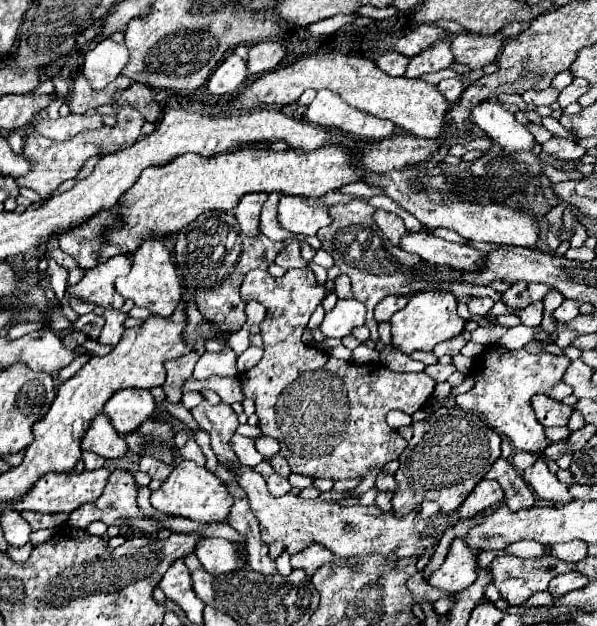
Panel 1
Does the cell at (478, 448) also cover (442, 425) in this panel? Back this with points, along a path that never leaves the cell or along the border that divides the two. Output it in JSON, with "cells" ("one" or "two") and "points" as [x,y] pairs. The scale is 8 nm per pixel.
{"cells":"one","points":[[469,431]]}

